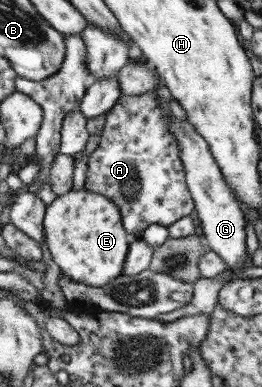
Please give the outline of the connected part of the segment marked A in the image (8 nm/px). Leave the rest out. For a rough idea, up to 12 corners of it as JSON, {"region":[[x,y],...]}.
{"region":[[156,91],[105,115],[85,187],[125,229],[193,216],[180,142]]}

